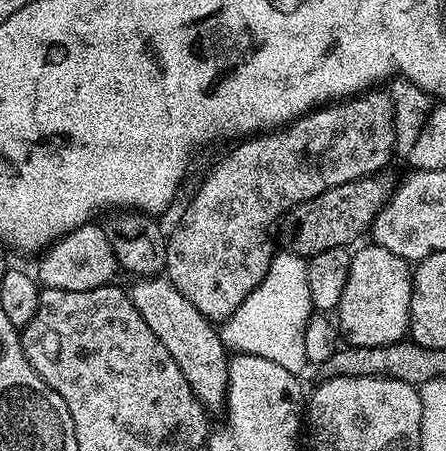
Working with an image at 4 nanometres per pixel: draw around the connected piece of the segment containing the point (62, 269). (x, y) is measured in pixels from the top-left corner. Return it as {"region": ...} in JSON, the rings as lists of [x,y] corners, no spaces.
{"region":[[[100,224],[79,226],[52,243],[39,255],[39,258],[39,281],[50,290],[86,292],[90,288],[109,285],[115,279],[112,277],[118,274],[114,248],[110,248],[110,240],[106,236],[103,225]]]}

